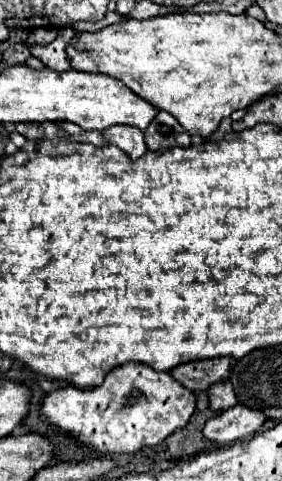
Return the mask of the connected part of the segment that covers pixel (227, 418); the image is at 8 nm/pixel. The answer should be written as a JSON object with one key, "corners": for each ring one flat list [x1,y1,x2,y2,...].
{"corners":[[236,405,232,409,222,411,220,415,206,421,202,435,210,441,230,445,236,439,244,439,248,435,254,435,256,429,266,421,266,415,262,411,248,409,244,405]]}

